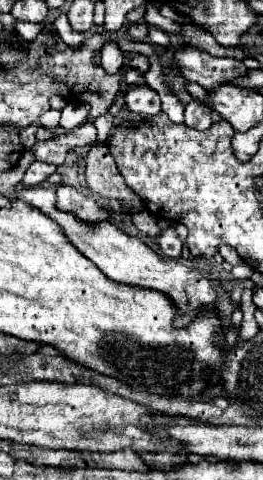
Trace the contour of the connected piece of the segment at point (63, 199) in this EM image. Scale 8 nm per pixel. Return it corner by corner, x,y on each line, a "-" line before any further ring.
58,184
56,186
56,206
64,212
72,212
76,214
78,218
86,220
86,222
94,222
94,220
106,220
108,218
108,212
98,206
94,202
94,198
90,196
84,196
80,190
72,188
72,186
64,186
64,184

